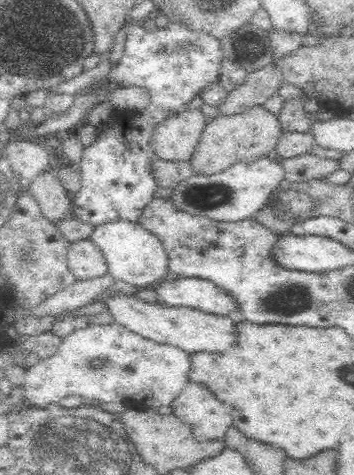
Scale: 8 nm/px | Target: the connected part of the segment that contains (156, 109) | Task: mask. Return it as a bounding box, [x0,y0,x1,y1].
[70,19,226,227]

